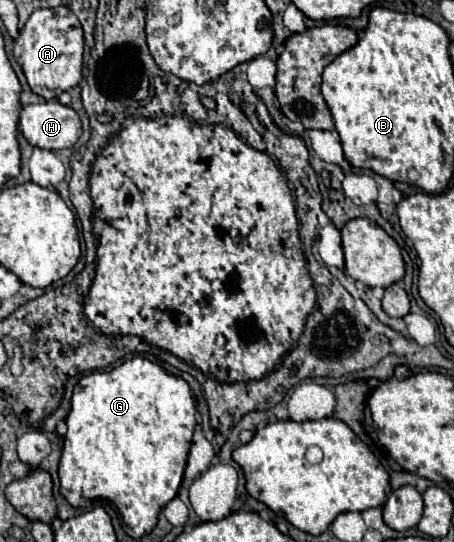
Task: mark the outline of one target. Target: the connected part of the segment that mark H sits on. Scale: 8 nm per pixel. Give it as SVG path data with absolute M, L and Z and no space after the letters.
M58 100L24 106L20 112L20 130L32 146L48 150L70 148L82 134L78 114Z

